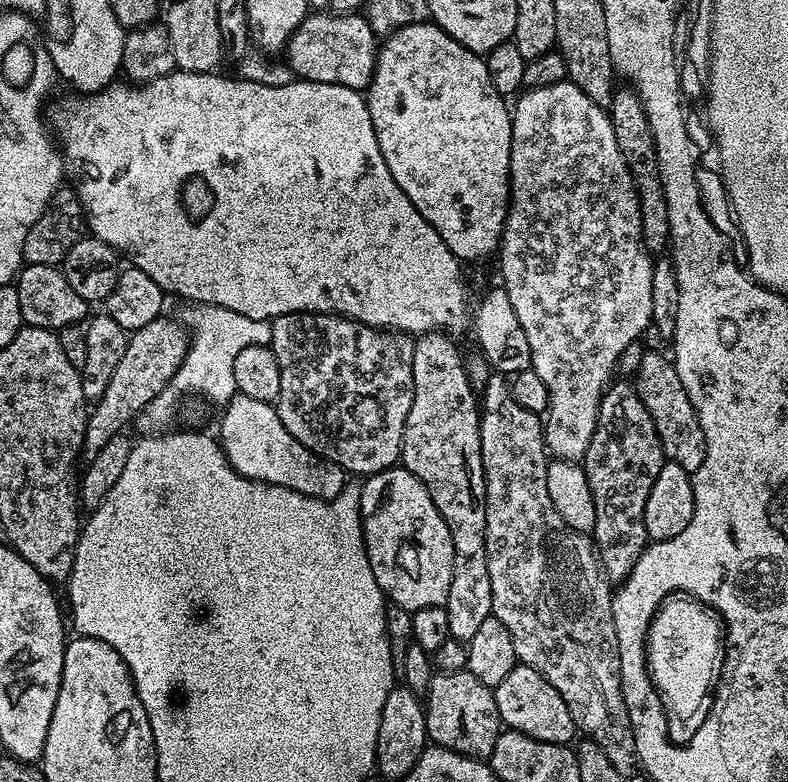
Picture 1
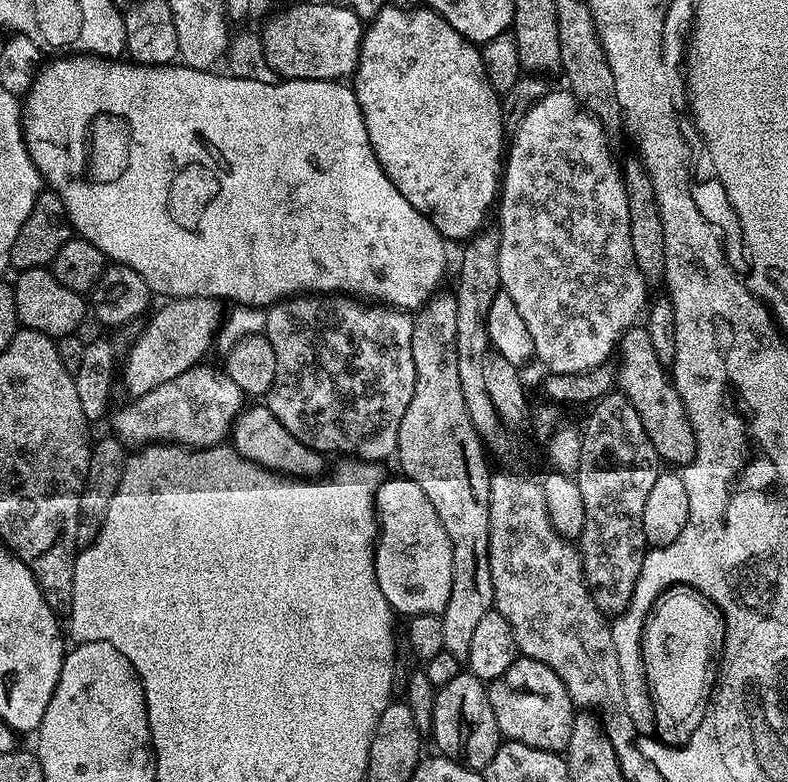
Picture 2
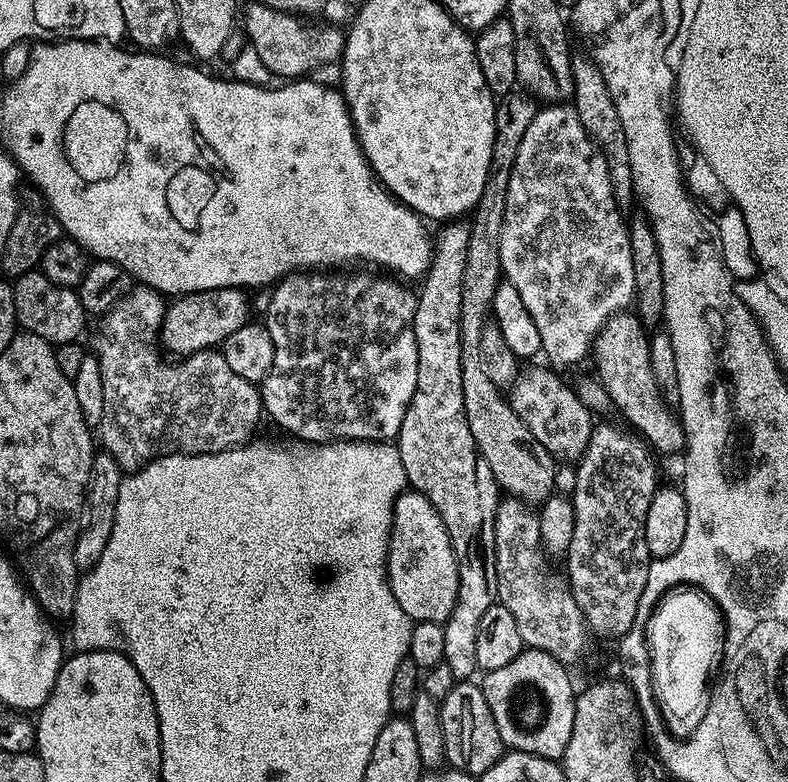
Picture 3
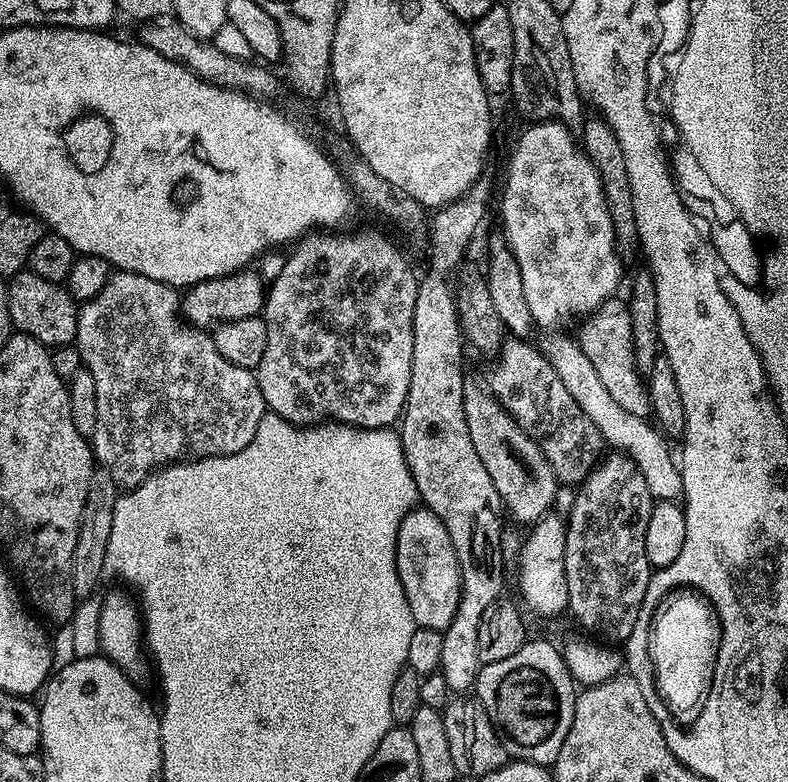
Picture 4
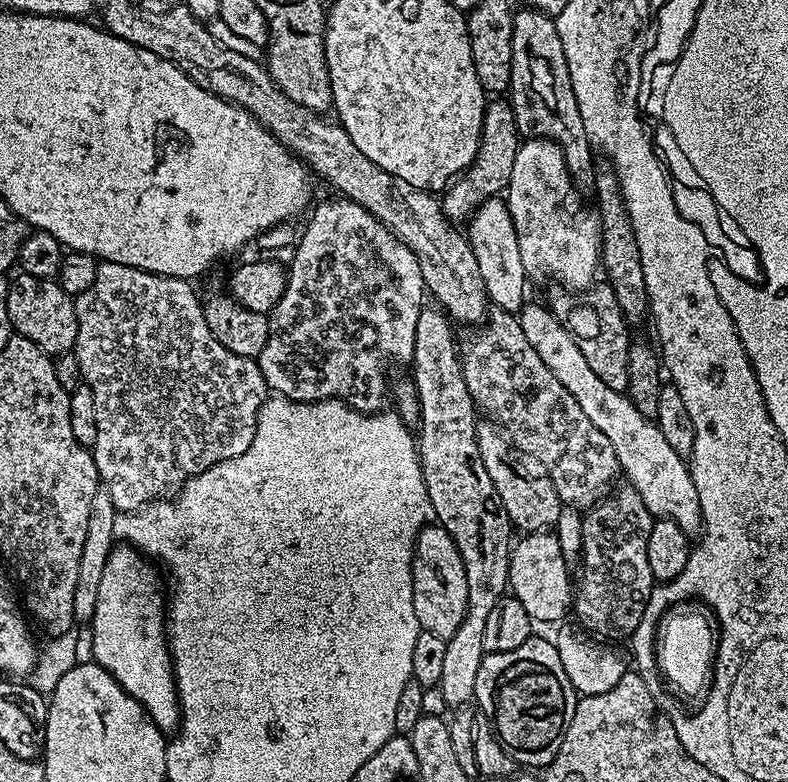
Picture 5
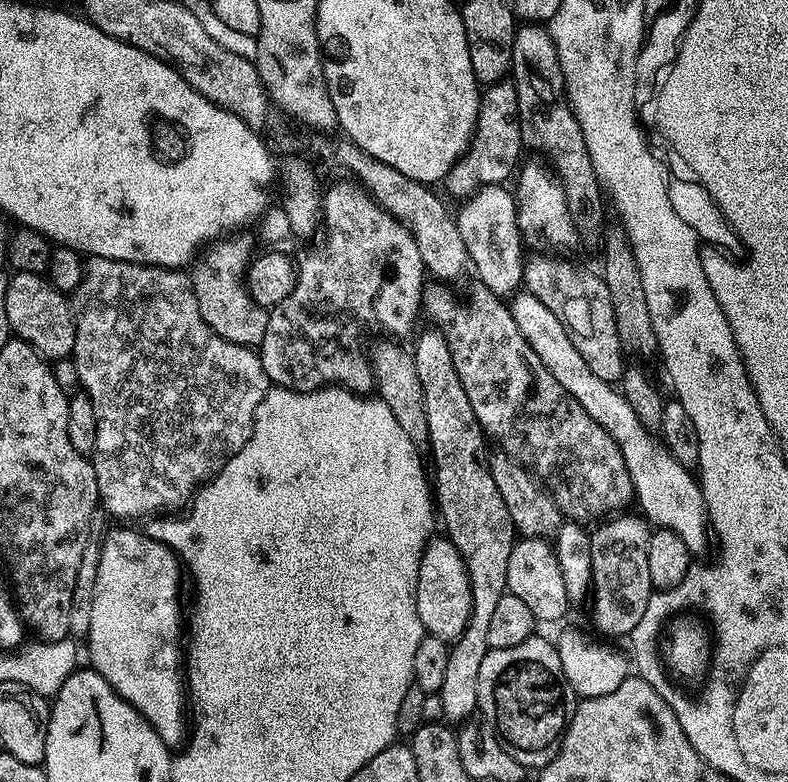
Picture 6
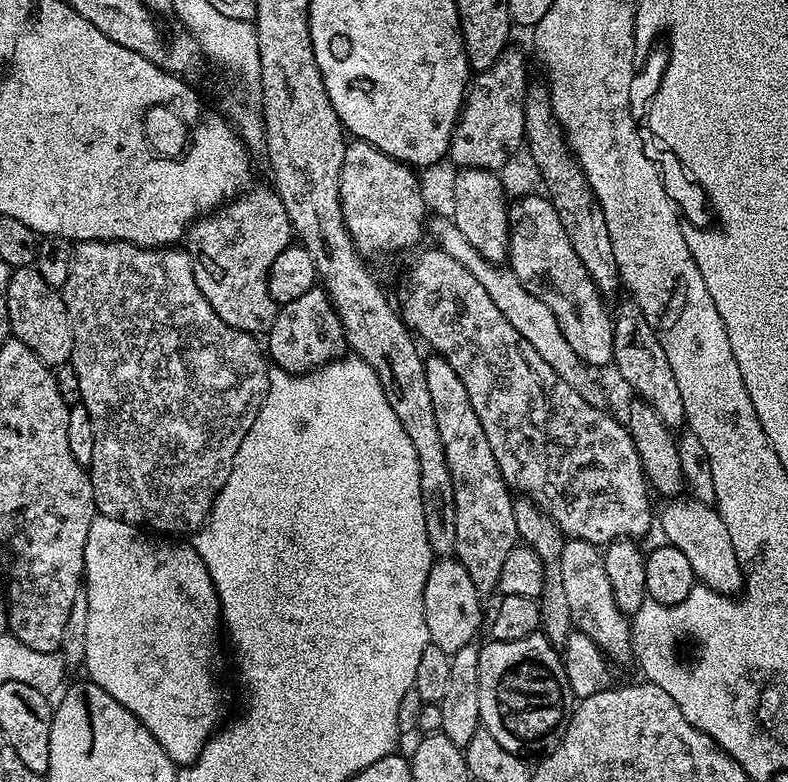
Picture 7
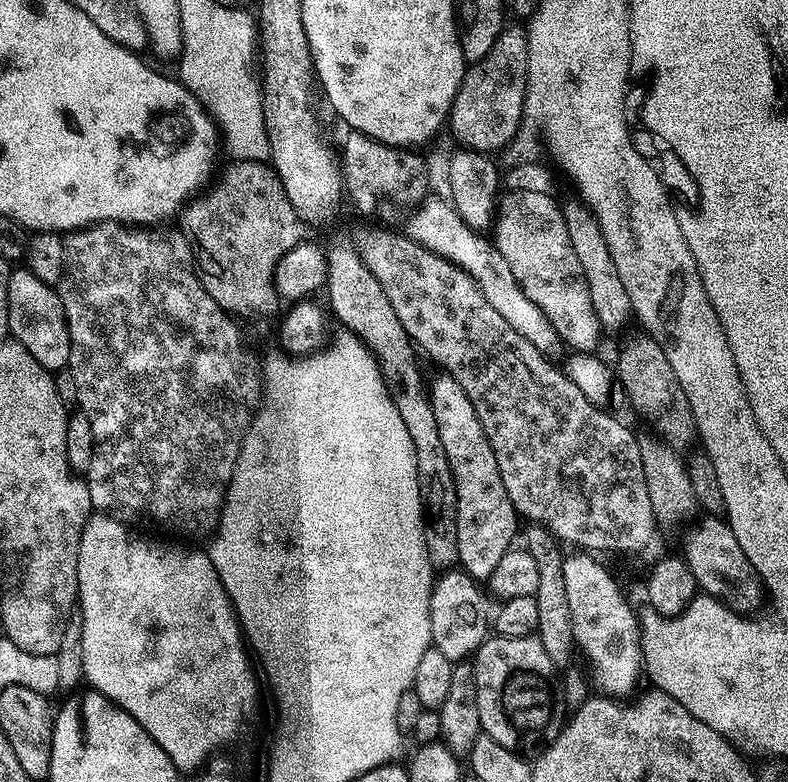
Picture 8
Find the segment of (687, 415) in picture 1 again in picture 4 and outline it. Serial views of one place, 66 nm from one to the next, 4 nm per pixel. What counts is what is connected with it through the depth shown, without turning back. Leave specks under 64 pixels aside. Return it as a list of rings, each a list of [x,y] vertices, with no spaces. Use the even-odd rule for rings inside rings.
[[[623,299],[607,300],[597,308],[590,317],[592,332],[584,332],[578,336],[582,354],[594,362],[594,370],[602,381],[602,386],[610,393],[614,402],[622,406],[622,410],[630,410],[630,414],[647,417],[651,413],[650,398],[645,377],[636,369],[634,358],[634,333],[630,330],[630,310]]]

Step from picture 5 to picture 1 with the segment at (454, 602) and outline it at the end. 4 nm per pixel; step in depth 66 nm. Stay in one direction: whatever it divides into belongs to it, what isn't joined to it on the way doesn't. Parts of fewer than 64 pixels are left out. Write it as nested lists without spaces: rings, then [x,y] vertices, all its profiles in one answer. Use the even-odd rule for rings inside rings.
[[[393,466],[376,472],[363,481],[360,488],[360,525],[364,531],[364,548],[370,558],[370,570],[393,605],[407,608],[410,613],[422,610],[422,606],[447,605],[450,594],[450,578],[454,578],[454,538],[434,506],[434,498],[422,486],[420,479],[403,466]]]

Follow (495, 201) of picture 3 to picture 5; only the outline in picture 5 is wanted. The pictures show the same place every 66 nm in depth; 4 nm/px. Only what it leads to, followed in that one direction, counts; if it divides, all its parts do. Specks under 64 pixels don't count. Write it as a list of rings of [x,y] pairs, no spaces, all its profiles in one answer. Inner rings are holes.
[[[487,418],[477,423],[476,437],[482,462],[486,466],[486,474],[490,474],[490,482],[494,482],[494,490],[498,490],[498,498],[502,498],[502,506],[512,520],[513,529],[524,534],[555,529],[562,505],[558,498],[558,490],[554,490],[554,482],[550,482],[550,474],[546,474],[542,462],[518,450]]]

